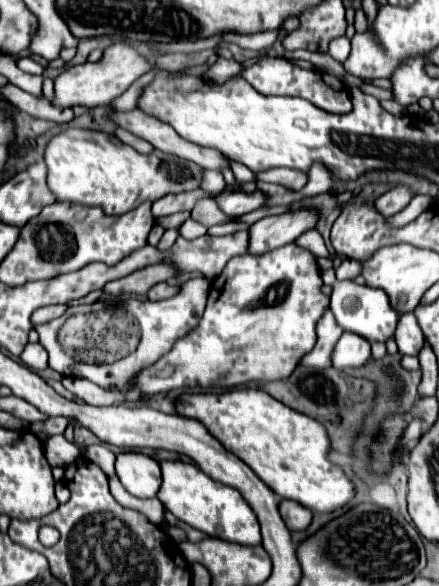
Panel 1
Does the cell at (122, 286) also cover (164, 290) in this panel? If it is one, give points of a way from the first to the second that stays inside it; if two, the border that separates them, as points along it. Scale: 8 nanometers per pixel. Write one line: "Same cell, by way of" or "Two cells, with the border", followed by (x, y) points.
Two cells, with the border (145, 298), (146, 293), (153, 286), (155, 286), (155, 284), (167, 281)

